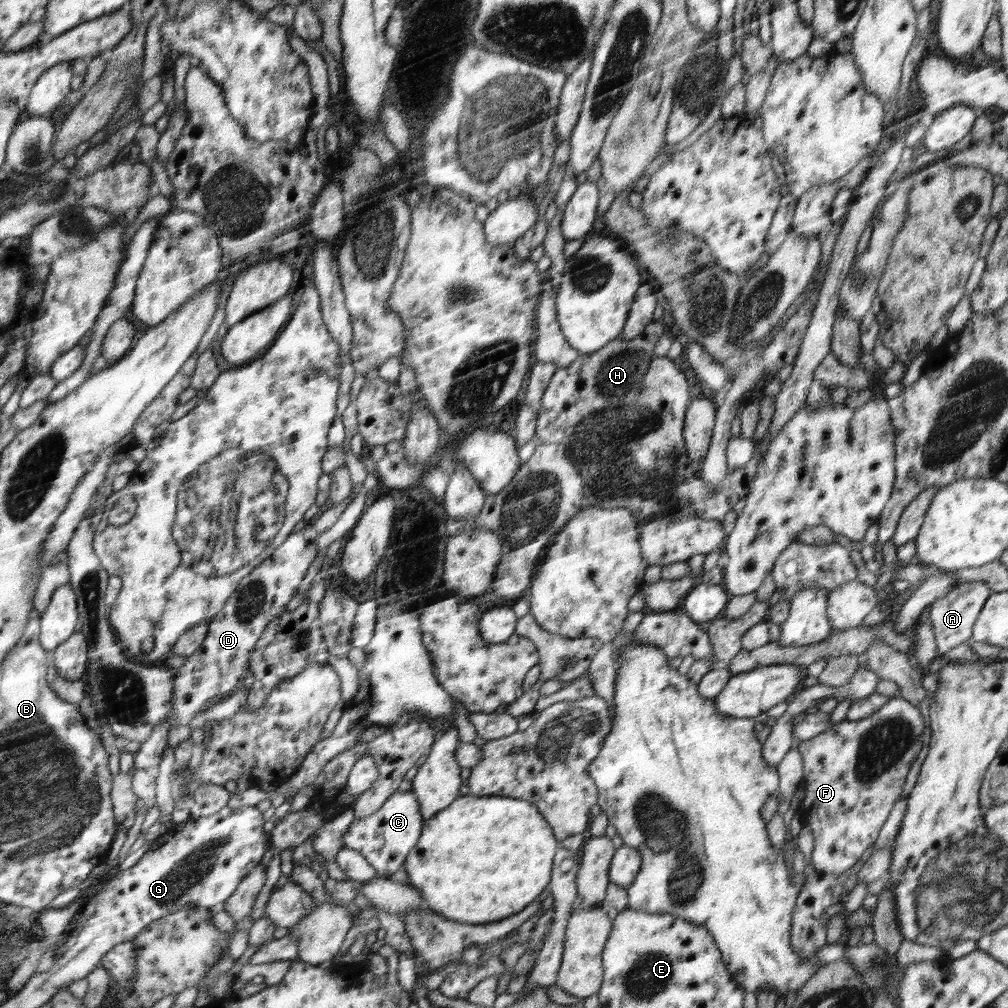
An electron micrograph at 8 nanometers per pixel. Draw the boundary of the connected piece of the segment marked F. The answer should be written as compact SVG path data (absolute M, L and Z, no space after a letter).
M894 696L890 698L882 709L871 717L856 722L845 721L841 724L836 724L836 726L829 727L822 734L819 734L810 740L801 741L798 745L798 750L802 755L804 773L801 787L804 797L798 810L803 815L804 824L808 825L813 832L813 851L810 856L808 856L808 859L814 865L817 875L842 874L842 872L848 870L853 864L858 862L858 858L870 848L870 844L876 842L882 824L886 822L886 818L888 818L888 814L890 814L894 802L896 802L896 800L900 798L900 794L902 794L902 786L904 786L904 780L906 780L906 776L908 776L908 770L910 770L910 766L912 766L912 762L914 762L914 756L920 752L920 749L923 746L921 736L924 729L925 725L919 709L913 703L908 702L907 699L903 699L900 696Z

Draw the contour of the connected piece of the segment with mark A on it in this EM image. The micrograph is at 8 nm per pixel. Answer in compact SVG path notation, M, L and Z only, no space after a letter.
M983 581L960 583L946 596L941 596L931 604L925 618L931 621L931 629L935 636L936 648L940 655L952 650L959 644L966 643L972 636L973 626L986 602L991 595L988 584Z

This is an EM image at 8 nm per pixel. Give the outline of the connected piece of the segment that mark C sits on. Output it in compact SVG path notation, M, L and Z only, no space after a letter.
M396 791L368 818L355 818L348 831L342 836L344 847L359 852L373 865L378 877L388 877L394 870L400 870L406 856L409 856L422 830L422 811L417 796L411 791Z

